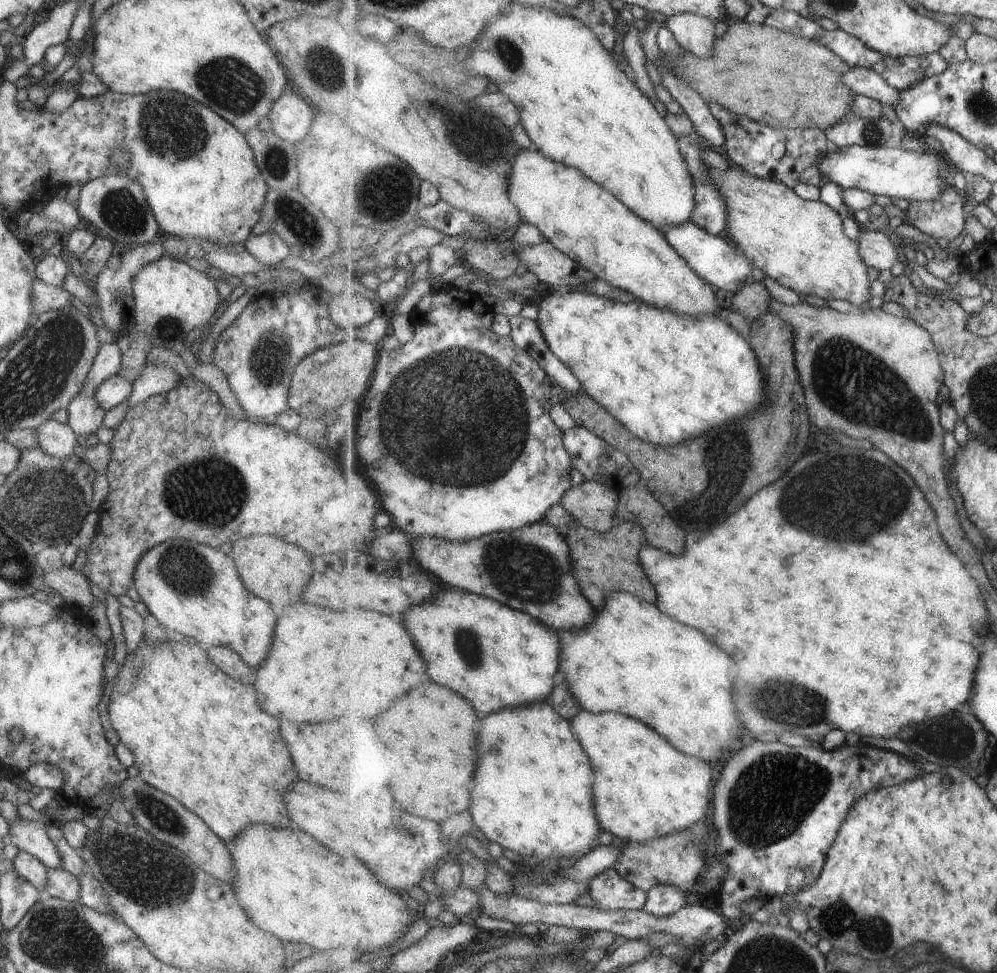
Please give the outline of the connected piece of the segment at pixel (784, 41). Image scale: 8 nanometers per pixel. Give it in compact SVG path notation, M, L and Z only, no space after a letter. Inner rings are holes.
M748 20L744 21L733 21L730 23L730 27L726 34L717 38L717 43L715 46L715 55L711 57L701 57L693 52L690 52L684 48L684 51L676 53L675 55L664 54L661 61L655 64L660 70L665 69L669 71L672 75L676 75L679 79L682 79L689 87L697 90L708 102L721 104L724 108L731 110L735 115L742 115L745 117L750 117L751 119L757 120L762 124L785 129L813 129L819 128L826 131L830 126L839 123L846 115L853 112L853 102L858 96L852 87L849 87L844 81L843 76L850 69L854 67L850 63L847 63L840 55L837 55L831 48L826 45L820 44L817 40L812 40L796 33L789 33L786 31L781 31L780 29L771 27L770 25L765 25L762 23L751 23Z

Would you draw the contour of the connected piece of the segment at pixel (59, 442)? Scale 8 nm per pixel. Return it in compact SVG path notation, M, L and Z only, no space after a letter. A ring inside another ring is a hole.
M50 418L34 430L39 447L53 457L69 457L77 446L77 435L68 423Z

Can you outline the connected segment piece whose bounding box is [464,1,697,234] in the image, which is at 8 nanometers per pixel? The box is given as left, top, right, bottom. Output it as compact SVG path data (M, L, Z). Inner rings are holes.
M514 1L511 10L504 11L497 19L488 24L471 47L473 51L464 64L466 70L473 75L484 74L490 80L494 80L499 90L512 98L517 105L518 96L524 98L522 100L524 102L522 104L524 126L526 126L528 134L534 138L534 142L542 148L542 152L546 152L548 156L554 156L554 160L562 160L562 162L566 162L570 166L582 168L582 172L586 172L588 176L594 176L594 180L598 180L600 184L610 184L610 188L614 188L614 192L618 192L618 196L622 196L622 200L626 204L630 204L630 208L634 208L634 212L638 212L640 216L646 216L646 220L654 223L665 234L672 227L694 221L693 214L697 207L697 189L694 174L689 169L686 156L681 151L679 138L672 132L672 128L668 126L665 116L658 112L656 103L654 104L654 101L644 94L633 76L621 67L617 56L602 42L598 33L588 23L574 15L559 13L556 9L546 5L525 5Z

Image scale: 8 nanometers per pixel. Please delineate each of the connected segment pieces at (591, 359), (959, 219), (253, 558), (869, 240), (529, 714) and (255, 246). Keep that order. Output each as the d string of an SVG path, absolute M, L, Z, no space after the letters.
M551 290L540 303L539 323L552 350L574 371L586 392L602 406L605 406L616 418L619 418L636 436L662 447L673 447L674 444L688 440L690 436L702 436L702 432L708 432L710 428L714 428L722 422L728 422L738 414L753 413L766 403L766 399L769 399L767 379L753 345L734 326L731 326L724 316L706 315L703 317L700 315L693 317L692 314L680 316L680 313L670 309L662 310L653 304L640 304L640 300L628 304L624 304L624 302L626 301L617 301L610 297L585 293L580 290Z
M950 185L942 195L933 201L912 201L906 212L905 222L936 239L959 239L964 234L967 192Z
M250 536L232 544L232 558L246 588L271 605L286 608L300 602L302 588L312 576L310 556L287 540L275 536Z
M871 227L862 229L859 243L863 261L878 271L892 268L898 260L898 250L892 237L884 232L872 231Z
M533 702L529 705L518 705L517 707L506 707L506 710L500 709L498 712L494 712L492 716L486 716L484 722L482 722L482 734L480 734L480 766L478 766L478 772L476 772L476 786L474 786L474 806L472 806L472 812L474 812L474 818L479 828L480 834L483 838L489 840L489 842L497 842L504 849L510 849L520 854L520 856L543 856L543 857L571 857L576 855L578 858L592 852L598 845L602 845L600 835L604 832L604 828L601 825L597 812L595 811L595 779L594 779L594 766L590 762L590 756L588 752L584 750L582 742L578 740L576 732L572 730L571 719L566 720L564 716L560 716L556 712L556 708L550 704L550 702Z
M272 231L260 235L250 234L244 241L244 246L249 253L252 253L254 258L270 268L291 254L286 242Z

